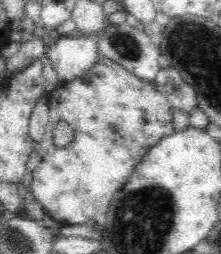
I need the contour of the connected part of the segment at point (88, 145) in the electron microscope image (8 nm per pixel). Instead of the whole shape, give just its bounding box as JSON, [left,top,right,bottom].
[31,57,176,231]

